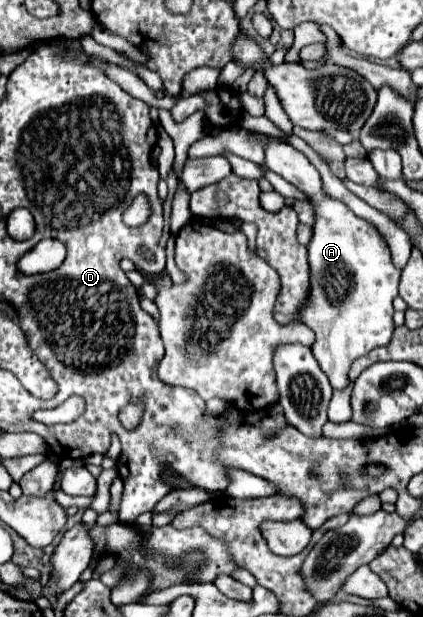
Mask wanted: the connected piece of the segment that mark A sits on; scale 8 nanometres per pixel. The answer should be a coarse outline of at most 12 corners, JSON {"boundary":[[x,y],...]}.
{"boundary":[[292,145],[266,167],[316,207],[302,321],[332,389],[388,345],[400,271]]}

